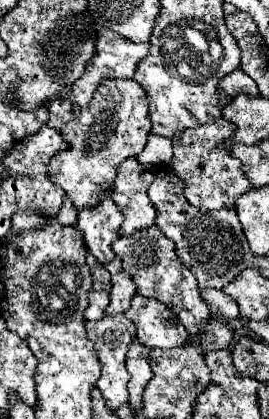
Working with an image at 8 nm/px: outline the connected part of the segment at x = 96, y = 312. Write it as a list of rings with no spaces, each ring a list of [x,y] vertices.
[[[90,291],[88,293],[88,307],[84,309],[84,319],[88,319],[88,321],[102,319],[108,301],[110,301],[110,297],[106,291]]]

